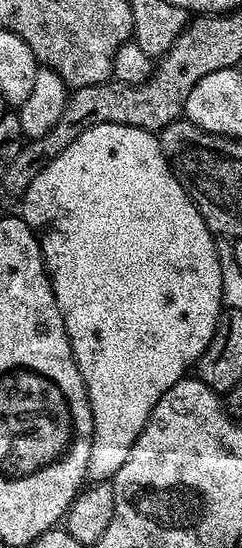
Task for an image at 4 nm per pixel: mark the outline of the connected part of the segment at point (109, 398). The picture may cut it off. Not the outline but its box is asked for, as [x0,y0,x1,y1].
[21,124,224,483]

